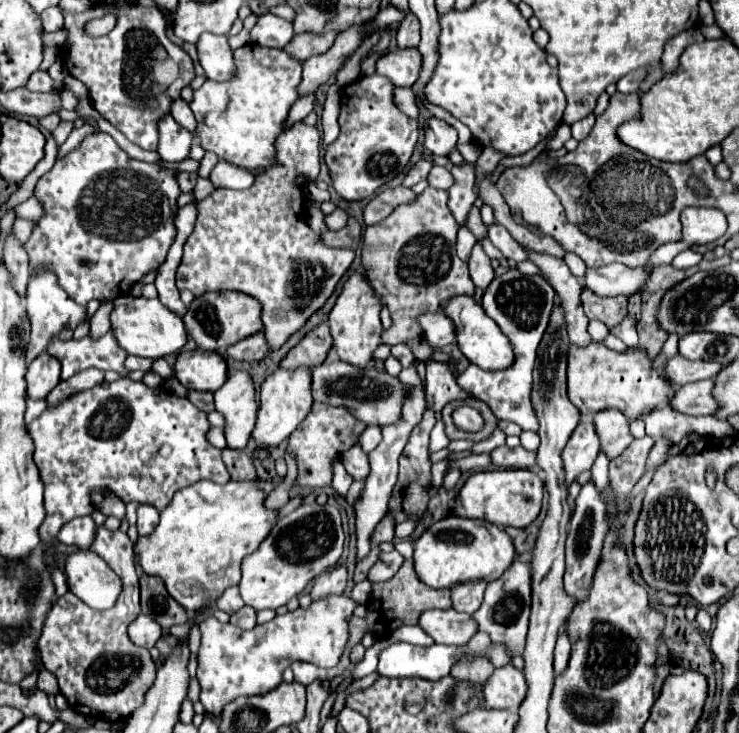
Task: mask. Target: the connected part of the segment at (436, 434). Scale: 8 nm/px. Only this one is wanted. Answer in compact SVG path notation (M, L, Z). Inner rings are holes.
M436 422L432 434L430 434L430 444L432 444L432 452L436 450L442 450L448 446L448 436L444 434L444 424L442 422Z

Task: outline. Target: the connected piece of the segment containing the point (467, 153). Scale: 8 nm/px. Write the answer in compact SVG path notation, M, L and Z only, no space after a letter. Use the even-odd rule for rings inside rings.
M460 144L460 146L458 146L458 152L460 152L460 154L474 166L474 170L476 170L476 160L480 158L482 150L476 148L474 144Z

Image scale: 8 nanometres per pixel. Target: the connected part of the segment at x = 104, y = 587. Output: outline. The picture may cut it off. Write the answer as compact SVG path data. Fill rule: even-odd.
M76 550L68 556L66 576L70 590L94 610L112 608L122 592L120 578L88 550Z

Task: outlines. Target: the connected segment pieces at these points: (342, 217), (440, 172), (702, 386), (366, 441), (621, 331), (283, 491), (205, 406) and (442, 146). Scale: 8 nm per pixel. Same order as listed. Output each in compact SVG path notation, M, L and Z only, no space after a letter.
M336 208L332 214L326 216L326 224L328 224L330 230L342 228L346 224L346 220L348 220L348 212L344 208Z
M434 166L434 168L430 170L430 174L428 174L428 184L430 184L432 188L448 190L452 182L454 182L454 180L452 180L450 172L448 172L444 166Z
M698 380L678 386L670 398L670 406L690 416L710 416L714 412L712 380Z
M368 426L368 428L364 430L364 434L360 436L360 446L364 448L364 452L370 454L370 452L380 444L380 440L382 440L380 428L378 428L378 426Z
M626 316L616 328L612 328L610 330L610 334L612 336L616 336L616 338L620 338L626 346L636 346L638 344L638 334L636 334L636 320L634 318L630 318L630 316Z
M286 454L286 464L288 464L288 474L286 474L286 478L284 478L284 484L280 484L280 486L278 486L274 492L270 492L270 494L266 496L266 500L264 500L264 506L266 506L268 510L280 510L280 508L282 508L282 506L286 506L286 504L288 504L288 500L290 500L288 492L290 492L290 488L292 488L292 484L294 484L294 480L296 480L294 456Z
M190 390L188 400L196 404L196 408L202 408L202 412L212 412L214 410L214 396L212 392L194 392Z
M430 118L426 124L426 148L436 156L450 156L458 144L458 132L444 120Z

